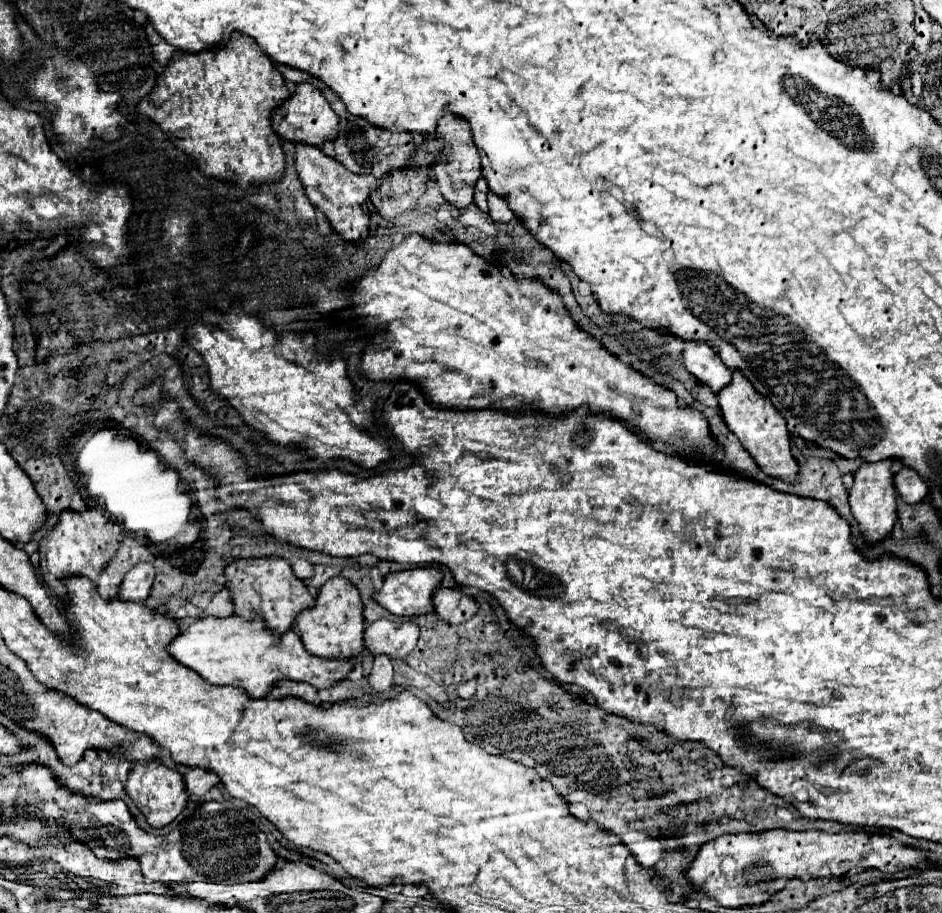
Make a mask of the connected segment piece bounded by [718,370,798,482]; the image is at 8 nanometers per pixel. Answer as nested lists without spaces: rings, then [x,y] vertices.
[[[734,370],[730,384],[726,384],[718,392],[718,404],[720,404],[720,412],[722,412],[726,426],[730,428],[730,432],[734,432],[738,436],[738,440],[752,454],[756,464],[770,476],[794,482],[796,472],[798,472],[798,462],[794,460],[794,456],[790,452],[790,434],[786,430],[786,420],[774,408],[774,404],[766,400],[764,394],[760,394],[760,392],[756,392],[756,388],[752,388],[750,380],[744,378],[744,374],[740,370]]]

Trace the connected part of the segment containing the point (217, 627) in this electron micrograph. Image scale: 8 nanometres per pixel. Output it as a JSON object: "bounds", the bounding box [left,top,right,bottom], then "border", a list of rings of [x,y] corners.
{"bounds":[168,616,358,698],"border":[[[260,616],[252,620],[228,618],[198,618],[180,636],[176,636],[168,652],[184,666],[198,672],[204,680],[218,686],[240,686],[252,698],[266,698],[274,682],[282,678],[294,678],[296,682],[308,682],[314,688],[330,688],[344,680],[356,666],[358,658],[320,658],[310,654],[294,628],[284,632],[284,636],[274,636],[272,630]]]}

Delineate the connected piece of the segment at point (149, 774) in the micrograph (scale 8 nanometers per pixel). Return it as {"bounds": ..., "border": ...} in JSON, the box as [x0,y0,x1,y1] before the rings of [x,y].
{"bounds":[124,760,188,828],"border":[[[158,760],[134,762],[124,788],[126,788],[126,794],[134,800],[134,804],[142,810],[148,824],[152,824],[154,828],[162,828],[170,824],[184,810],[188,802],[188,794],[184,788],[184,776],[172,768],[166,768]]]}

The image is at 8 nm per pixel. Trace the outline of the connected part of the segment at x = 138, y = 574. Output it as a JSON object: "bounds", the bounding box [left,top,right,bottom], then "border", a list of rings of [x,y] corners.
{"bounds":[120,562,154,602],"border":[[[140,562],[132,566],[132,570],[124,576],[124,582],[120,586],[120,598],[122,600],[136,600],[144,602],[150,594],[154,582],[154,566],[150,562]]]}

